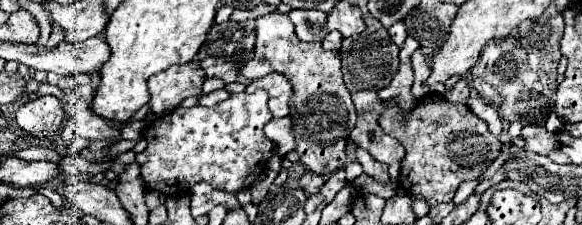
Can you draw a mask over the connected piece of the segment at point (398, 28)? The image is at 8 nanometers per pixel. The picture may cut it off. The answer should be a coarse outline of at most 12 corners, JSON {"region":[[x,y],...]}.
{"region":[[397,20],[389,28],[391,40],[401,48],[405,42],[405,24]]}

